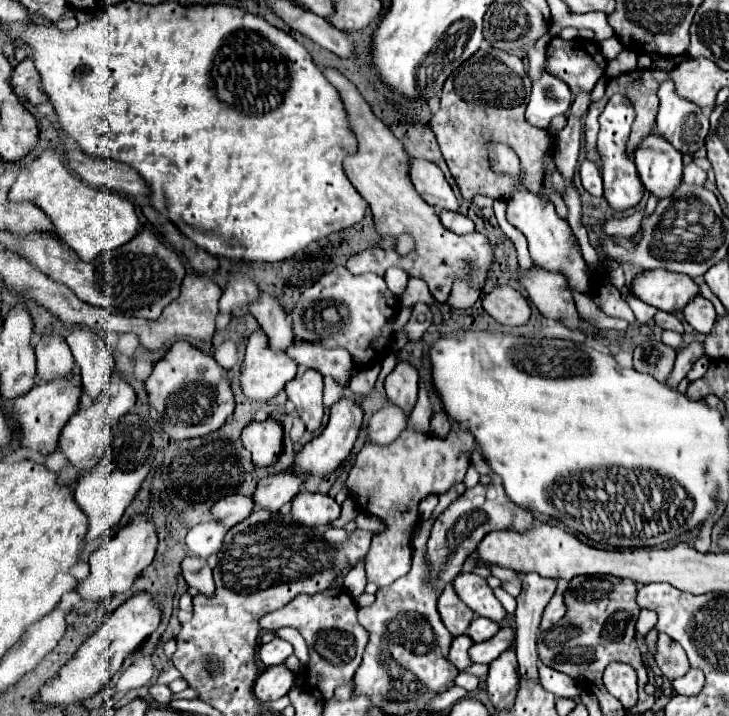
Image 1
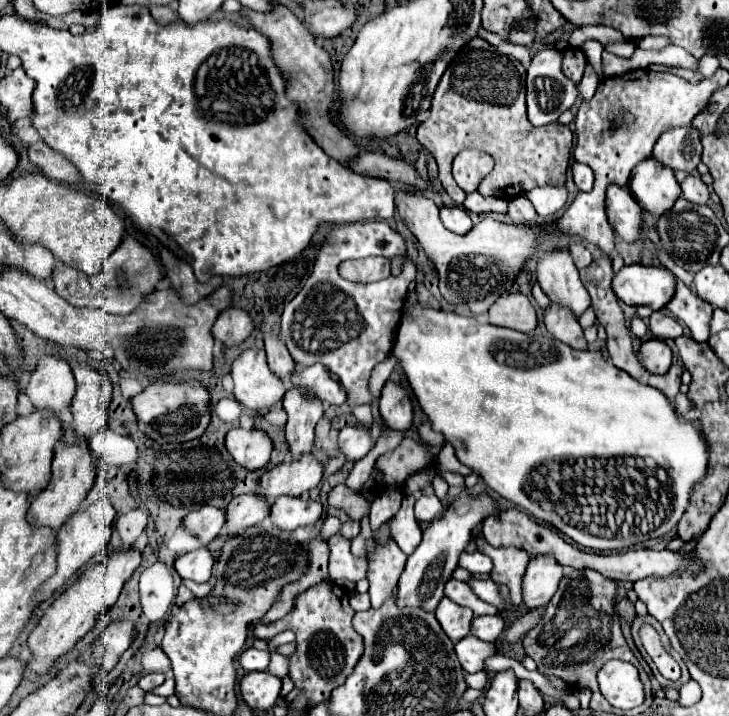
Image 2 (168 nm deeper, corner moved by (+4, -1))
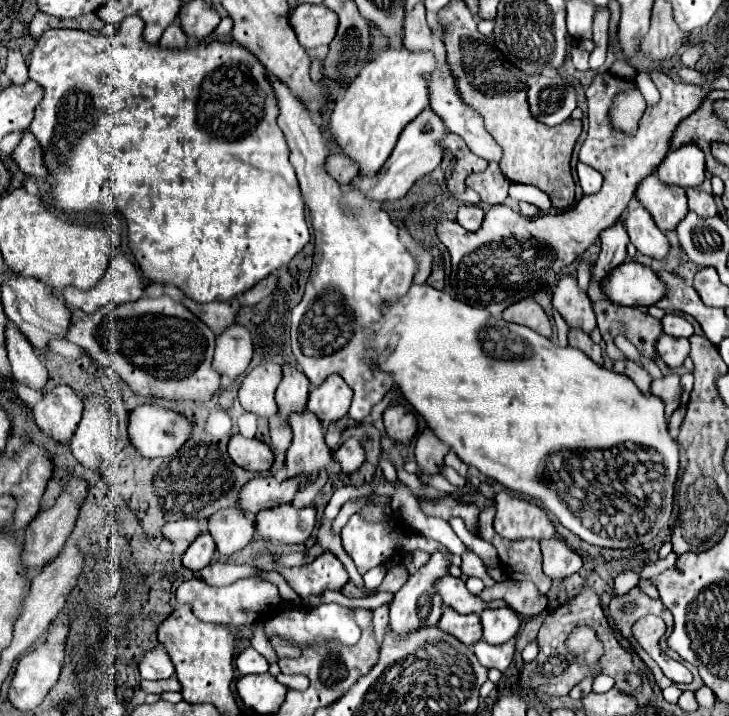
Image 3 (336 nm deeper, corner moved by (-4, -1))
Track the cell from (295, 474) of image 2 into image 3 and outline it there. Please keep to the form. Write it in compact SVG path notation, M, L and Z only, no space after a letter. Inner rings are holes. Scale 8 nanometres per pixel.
M254 477L240 487L238 509L244 515L256 515L262 509L272 509L290 503L300 485L300 479L276 481L274 477Z

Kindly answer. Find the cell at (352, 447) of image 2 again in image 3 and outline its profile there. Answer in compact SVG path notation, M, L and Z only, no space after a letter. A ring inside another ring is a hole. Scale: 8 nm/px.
M348 439L334 451L334 459L340 463L342 473L354 473L364 463L364 449L356 439Z

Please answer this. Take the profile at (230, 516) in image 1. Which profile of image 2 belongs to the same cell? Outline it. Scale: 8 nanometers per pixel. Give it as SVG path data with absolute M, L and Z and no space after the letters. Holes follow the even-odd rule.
M210 505L192 511L184 517L184 527L192 531L204 545L208 545L212 539L218 537L222 525L224 525L224 509L216 509Z

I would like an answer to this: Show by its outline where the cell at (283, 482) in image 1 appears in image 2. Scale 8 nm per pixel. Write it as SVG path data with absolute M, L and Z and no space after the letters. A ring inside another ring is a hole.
M260 493L234 497L226 507L228 533L238 533L252 525L262 523L268 517L270 507L272 507L272 499L260 497Z

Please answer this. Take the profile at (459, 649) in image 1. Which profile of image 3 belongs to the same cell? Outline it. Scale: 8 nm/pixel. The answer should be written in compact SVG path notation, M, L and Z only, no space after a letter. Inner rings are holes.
M482 639L472 649L474 649L478 661L484 667L488 667L488 669L494 667L498 671L506 671L508 665L512 663L512 657L514 657L514 639L510 639L510 641L502 643L502 645L490 645L490 643L486 643Z

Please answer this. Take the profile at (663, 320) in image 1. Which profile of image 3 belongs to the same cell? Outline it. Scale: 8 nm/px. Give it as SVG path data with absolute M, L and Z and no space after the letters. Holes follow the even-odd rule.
M668 313L668 315L664 315L662 325L664 325L664 333L668 333L672 337L692 337L692 333L694 333L692 323L688 323L682 315Z

